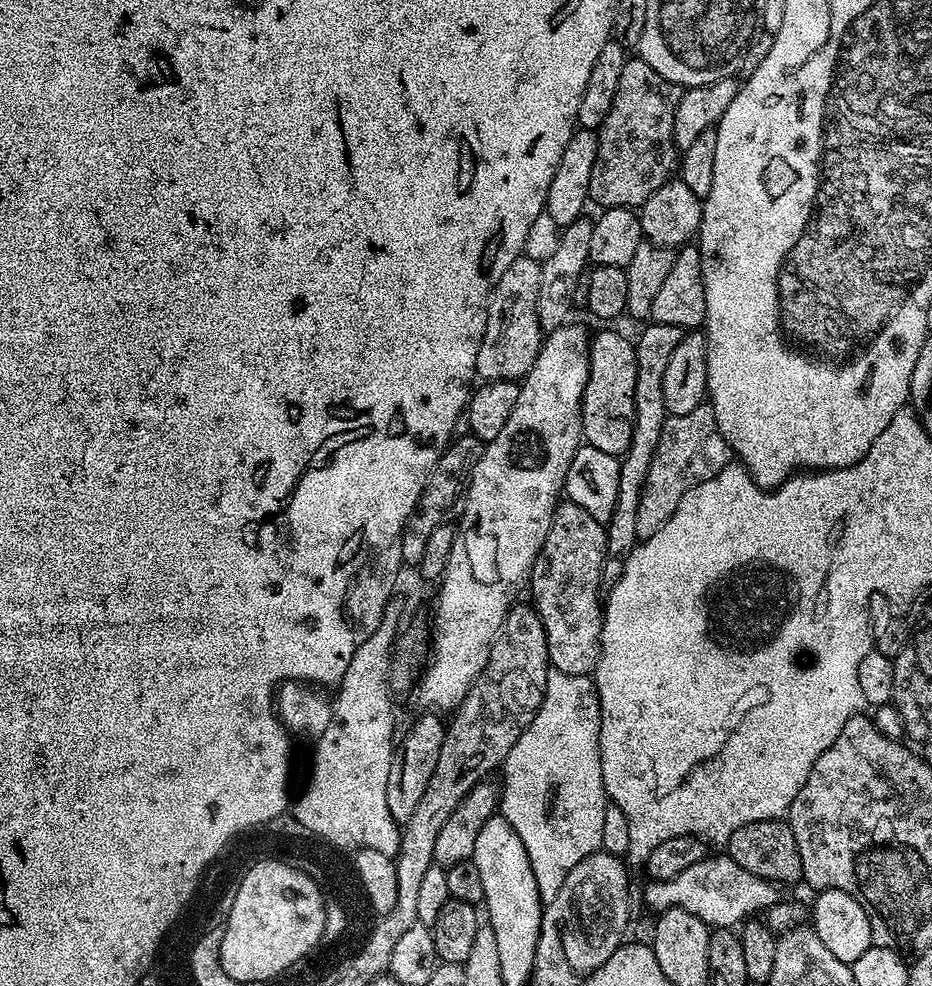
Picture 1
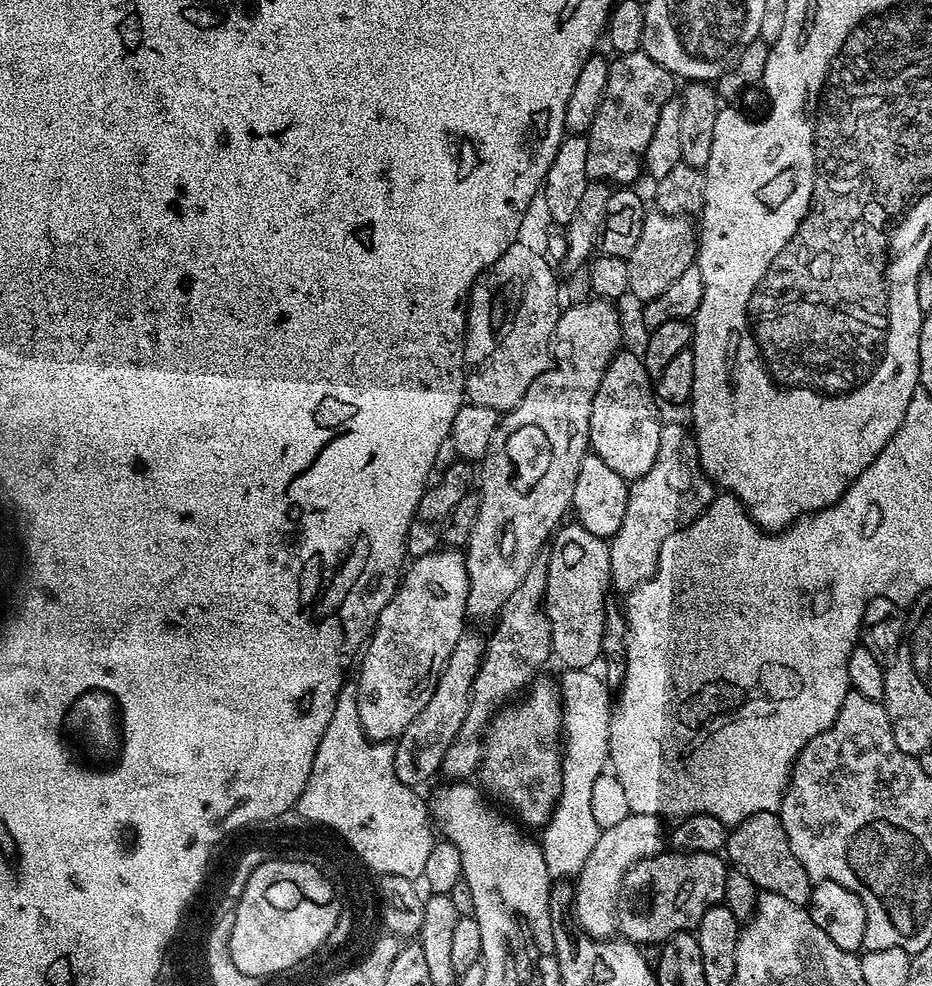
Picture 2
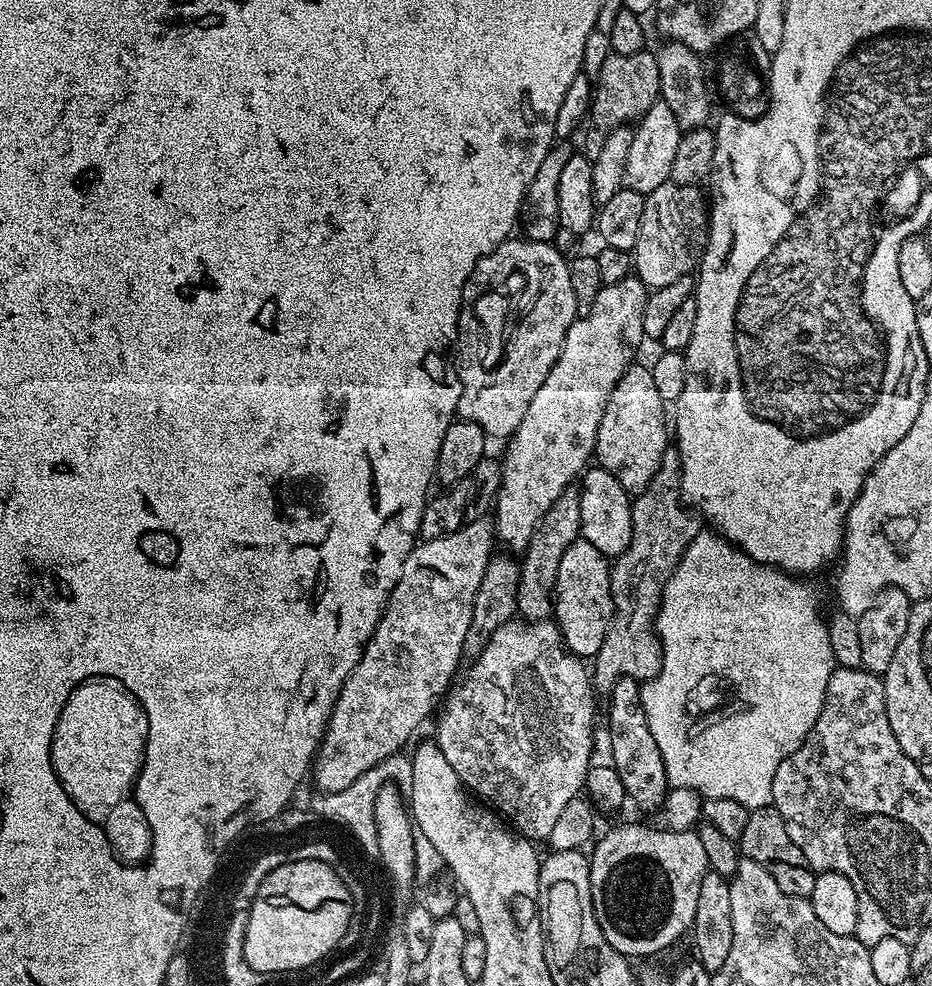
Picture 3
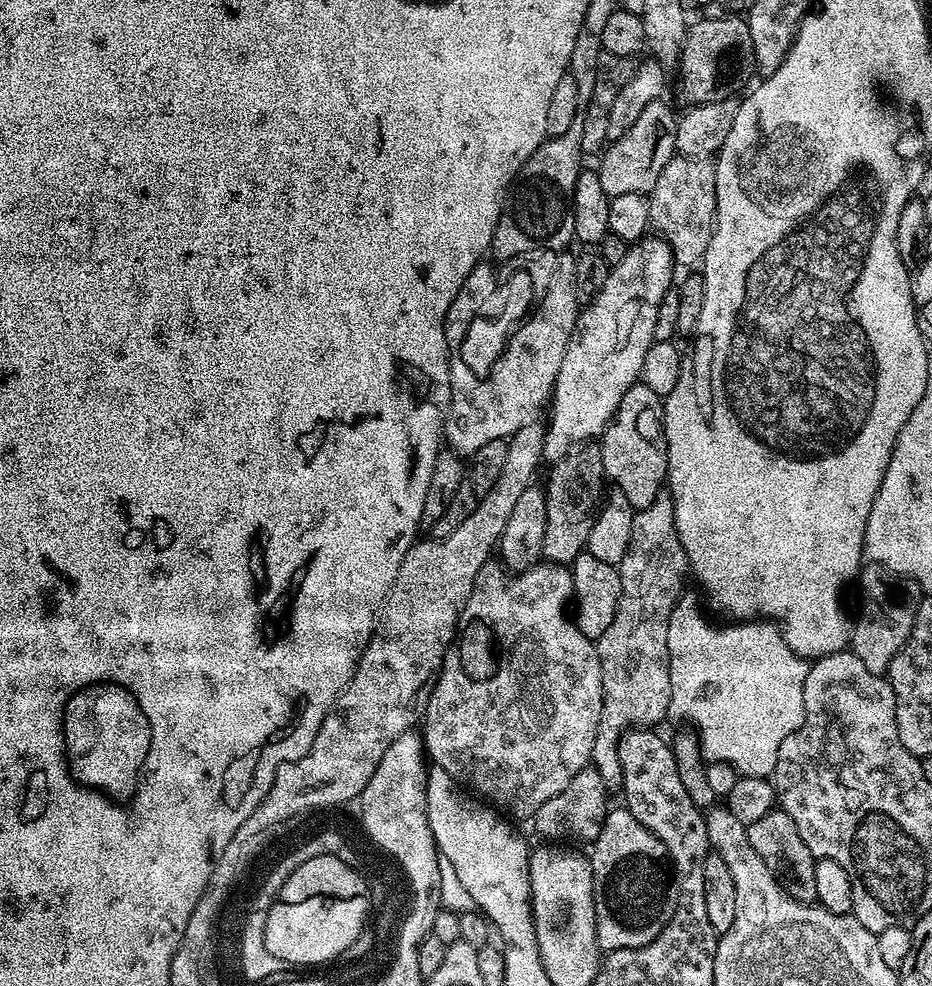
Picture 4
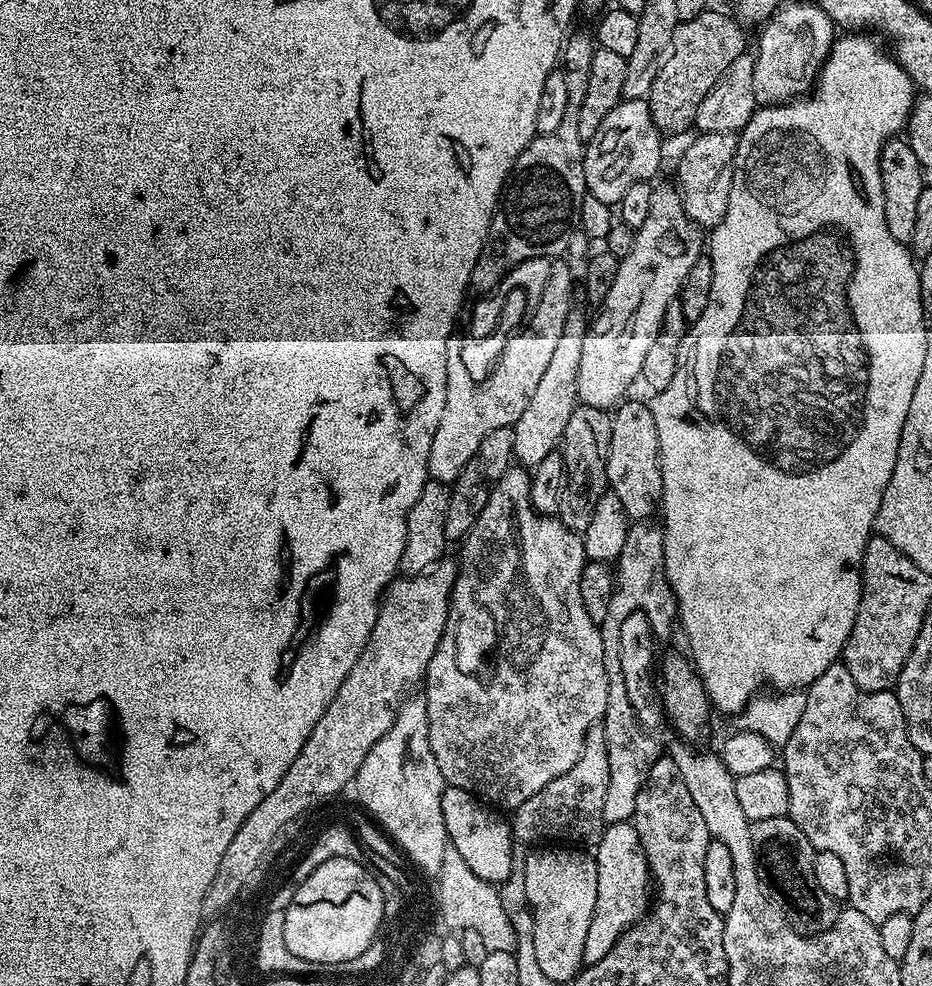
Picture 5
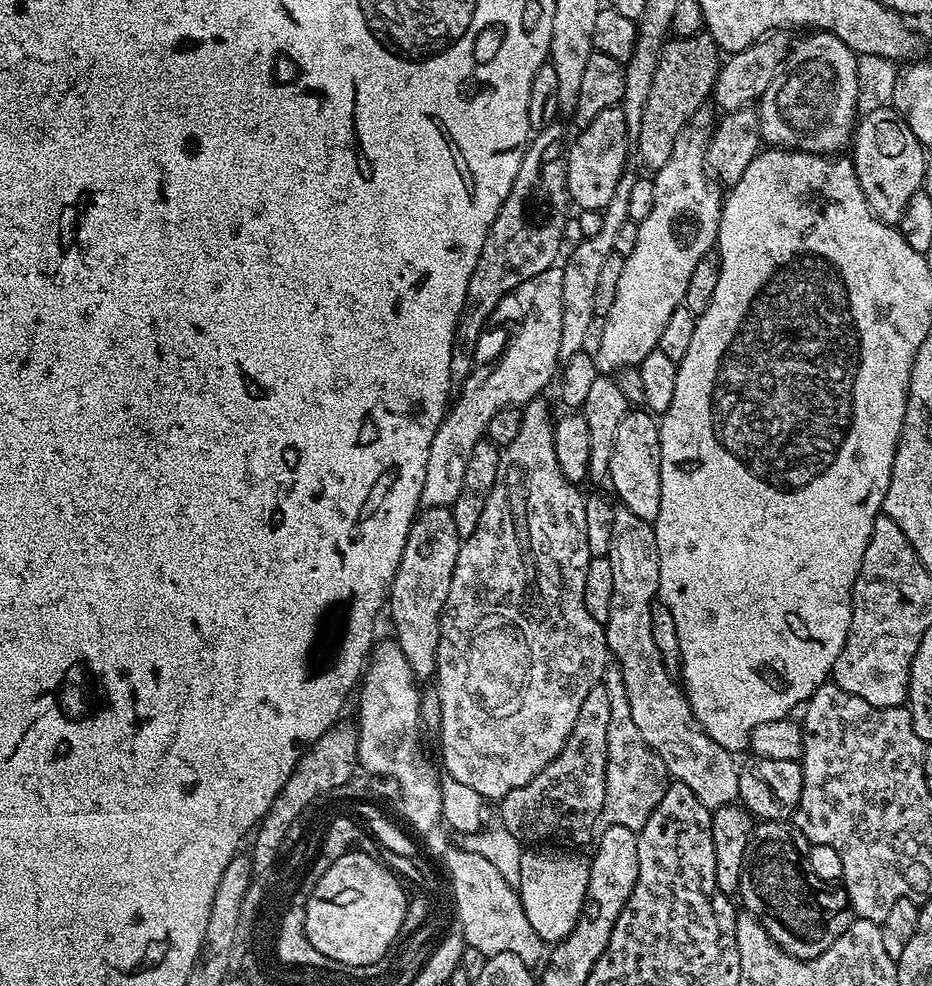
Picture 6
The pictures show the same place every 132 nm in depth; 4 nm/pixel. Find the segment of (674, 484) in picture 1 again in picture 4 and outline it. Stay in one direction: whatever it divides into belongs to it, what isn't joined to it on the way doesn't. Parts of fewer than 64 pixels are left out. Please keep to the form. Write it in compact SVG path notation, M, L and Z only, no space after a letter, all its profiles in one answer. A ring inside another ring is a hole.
M661 494L650 502L650 506L639 509L634 518L634 526L630 534L630 546L626 546L626 554L619 564L620 601L614 614L614 622L610 622L610 630L595 641L598 658L602 662L602 718L598 722L598 734L594 738L594 750L590 761L591 767L602 774L602 782L609 790L616 790L623 782L622 762L619 761L619 740L628 729L641 726L656 726L660 719L668 716L670 706L670 666L668 665L668 647L666 646L666 630L670 622L670 614L676 601L685 591L684 575L689 575L686 550L682 550L682 542L678 538L678 530L674 522L674 502L671 495Z

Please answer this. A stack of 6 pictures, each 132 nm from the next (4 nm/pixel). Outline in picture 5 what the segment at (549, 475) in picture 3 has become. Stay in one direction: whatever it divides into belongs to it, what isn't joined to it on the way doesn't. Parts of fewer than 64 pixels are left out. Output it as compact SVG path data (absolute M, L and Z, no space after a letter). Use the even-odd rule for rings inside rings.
M657 187L653 191L650 215L640 228L635 229L635 234L634 246L630 254L626 254L619 261L610 292L598 305L600 313L591 317L586 342L582 342L582 363L578 370L579 403L595 408L608 410L619 405L629 395L628 387L640 380L642 362L646 359L650 346L659 341L662 314L666 314L666 306L670 306L670 302L679 297L682 282L686 282L686 273L690 266L694 266L694 262L698 262L706 248L705 233L699 224L688 217L680 193L675 187Z

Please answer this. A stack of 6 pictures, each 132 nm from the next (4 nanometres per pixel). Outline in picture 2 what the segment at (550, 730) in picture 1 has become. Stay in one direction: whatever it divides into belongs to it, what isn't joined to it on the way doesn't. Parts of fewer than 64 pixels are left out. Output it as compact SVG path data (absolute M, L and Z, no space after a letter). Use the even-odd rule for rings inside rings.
M570 668L561 671L558 687L560 705L564 708L562 755L560 757L560 797L552 817L542 829L538 843L546 858L546 870L553 881L575 877L582 870L594 842L598 842L602 829L594 822L590 797L594 782L609 767L610 722L614 711L614 698L604 682L603 675L587 668Z

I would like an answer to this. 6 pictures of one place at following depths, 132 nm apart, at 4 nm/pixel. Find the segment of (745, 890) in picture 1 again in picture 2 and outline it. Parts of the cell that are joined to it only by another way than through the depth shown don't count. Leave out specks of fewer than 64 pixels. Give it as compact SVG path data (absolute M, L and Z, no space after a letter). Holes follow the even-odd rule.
M665 850L659 856L640 860L622 878L616 903L619 935L637 946L659 946L675 932L695 929L702 914L723 901L729 871L729 865L714 852Z

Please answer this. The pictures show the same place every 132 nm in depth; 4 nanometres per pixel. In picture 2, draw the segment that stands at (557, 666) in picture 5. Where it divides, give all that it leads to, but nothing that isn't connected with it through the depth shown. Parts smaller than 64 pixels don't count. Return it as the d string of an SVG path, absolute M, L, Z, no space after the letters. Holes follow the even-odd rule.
M537 679L531 685L517 708L505 707L488 725L484 756L478 769L479 779L484 779L483 787L489 793L492 791L498 799L505 800L516 811L515 819L521 825L536 830L543 829L548 823L560 797L560 757L564 730L560 689L553 681L551 684L544 679Z

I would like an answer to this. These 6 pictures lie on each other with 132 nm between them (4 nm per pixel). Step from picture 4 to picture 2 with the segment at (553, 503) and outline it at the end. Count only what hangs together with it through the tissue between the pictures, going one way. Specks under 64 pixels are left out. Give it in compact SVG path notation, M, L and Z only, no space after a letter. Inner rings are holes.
M541 554L530 566L530 570L526 570L526 578L522 578L518 590L514 590L514 594L510 594L507 602L500 607L498 619L495 621L496 629L493 630L492 637L487 637L482 666L474 678L472 701L470 710L466 710L466 722L462 722L462 730L458 730L450 750L446 750L446 758L442 758L440 772L445 781L464 782L477 775L480 759L484 756L488 725L511 701L508 700L511 696L519 697L541 675L540 667L552 656L550 622L544 612L547 573L548 558Z

